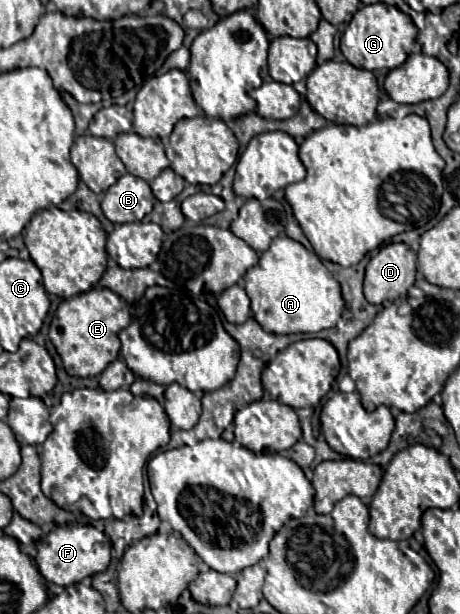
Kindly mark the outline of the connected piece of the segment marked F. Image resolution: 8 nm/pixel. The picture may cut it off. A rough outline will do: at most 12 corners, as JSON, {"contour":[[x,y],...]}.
{"contour":[[64,525],[36,541],[36,565],[68,587],[106,571],[108,535]]}

